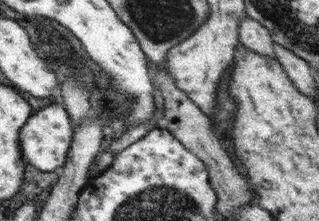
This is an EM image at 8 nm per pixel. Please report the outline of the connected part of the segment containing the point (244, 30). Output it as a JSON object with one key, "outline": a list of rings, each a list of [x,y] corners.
{"outline":[[[243,16],[239,22],[239,41],[246,48],[255,53],[275,58],[272,40],[269,30],[259,21]]]}

